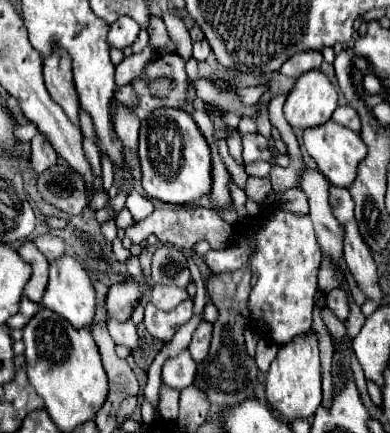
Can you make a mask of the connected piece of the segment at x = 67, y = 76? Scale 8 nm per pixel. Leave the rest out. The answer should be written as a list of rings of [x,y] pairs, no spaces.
[[[54,48],[52,56],[44,60],[44,82],[46,88],[60,104],[60,108],[66,112],[66,116],[80,126],[80,100],[76,100],[76,86],[72,84],[72,68],[70,68],[70,58],[64,50]]]

